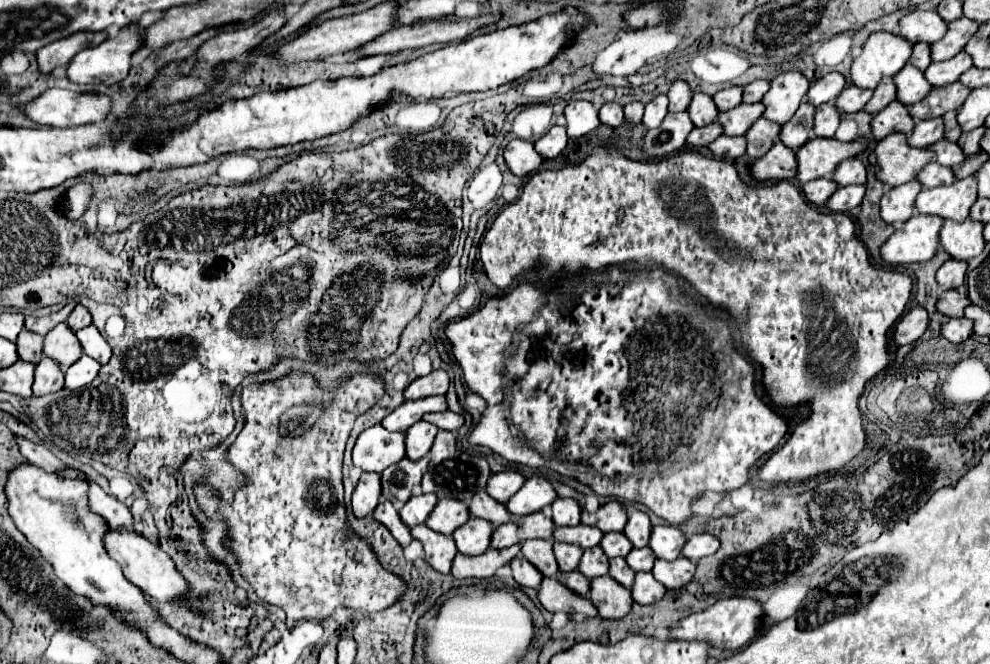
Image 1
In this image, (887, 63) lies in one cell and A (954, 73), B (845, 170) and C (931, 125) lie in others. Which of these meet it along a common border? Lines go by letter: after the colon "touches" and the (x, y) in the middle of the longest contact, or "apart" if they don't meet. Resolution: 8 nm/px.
A: apart
B: apart
C: apart

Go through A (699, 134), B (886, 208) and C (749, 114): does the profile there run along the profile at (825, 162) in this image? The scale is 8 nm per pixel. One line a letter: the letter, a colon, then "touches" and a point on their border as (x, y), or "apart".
A: apart
B: apart
C: apart

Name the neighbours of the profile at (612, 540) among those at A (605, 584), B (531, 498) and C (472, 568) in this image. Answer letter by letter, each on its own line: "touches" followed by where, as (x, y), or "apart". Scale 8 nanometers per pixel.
A: apart
B: apart
C: apart

